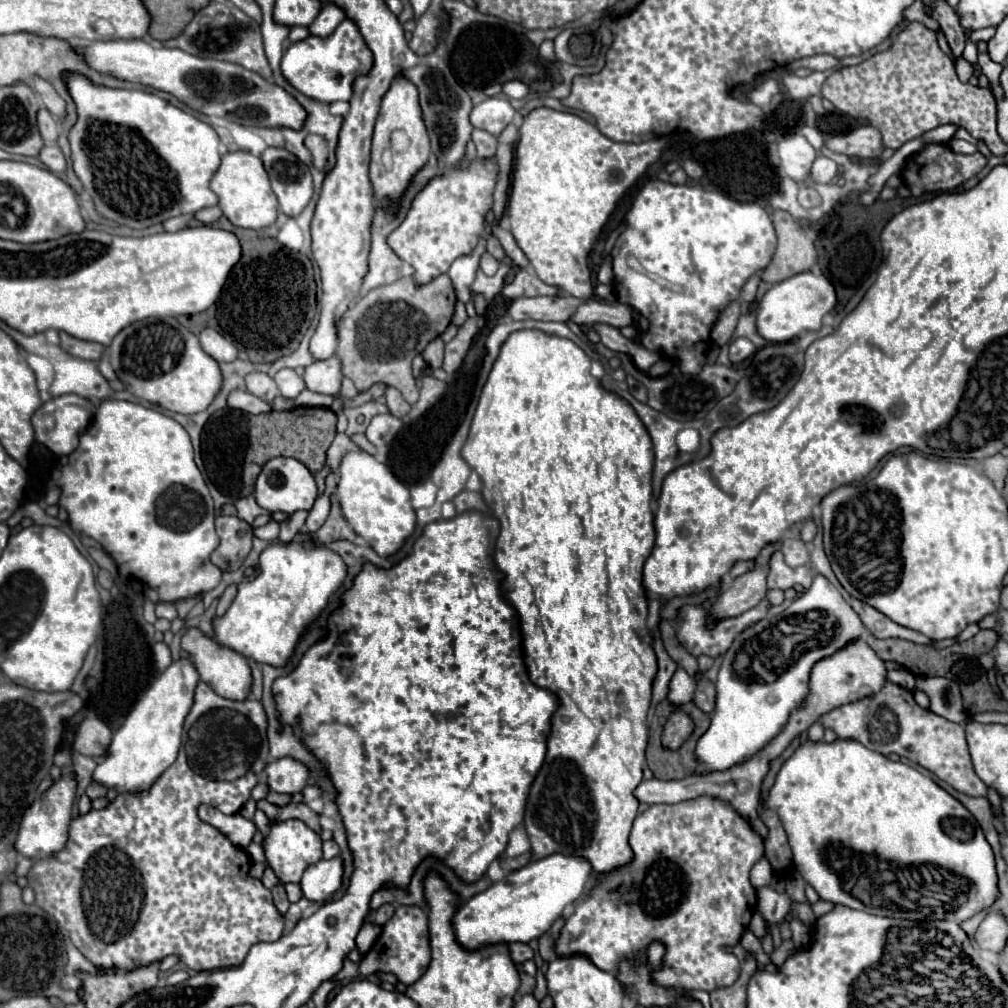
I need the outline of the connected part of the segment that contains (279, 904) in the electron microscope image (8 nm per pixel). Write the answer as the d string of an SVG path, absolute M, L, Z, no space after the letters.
M277 885L275 889L272 889L273 901L275 901L275 907L285 915L287 909L289 909L289 899L287 899L287 893L283 889L283 885Z

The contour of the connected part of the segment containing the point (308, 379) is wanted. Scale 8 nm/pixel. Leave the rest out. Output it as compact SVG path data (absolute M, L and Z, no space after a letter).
M333 355L331 359L325 361L315 361L305 369L303 381L305 387L313 393L323 393L323 395L337 395L341 387L341 367L339 359Z

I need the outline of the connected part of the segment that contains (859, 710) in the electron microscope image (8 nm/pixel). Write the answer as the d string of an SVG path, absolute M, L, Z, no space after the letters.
M885 683L879 695L829 711L821 717L821 723L825 729L833 729L837 739L859 741L867 749L877 751L881 755L895 753L899 757L907 757L909 761L929 769L941 781L945 781L961 793L975 797L987 795L987 785L977 777L973 769L963 725L951 723L941 715L935 715L933 711L919 707L913 699L913 693L895 683Z

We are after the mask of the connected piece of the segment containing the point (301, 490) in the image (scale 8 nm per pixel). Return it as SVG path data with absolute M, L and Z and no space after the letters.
M275 457L271 461L265 463L263 471L259 473L257 477L257 483L255 483L255 499L257 503L275 513L275 511L283 511L283 513L295 513L295 511L309 511L317 499L317 483L315 483L315 477L313 473L297 459L285 459L285 457Z

